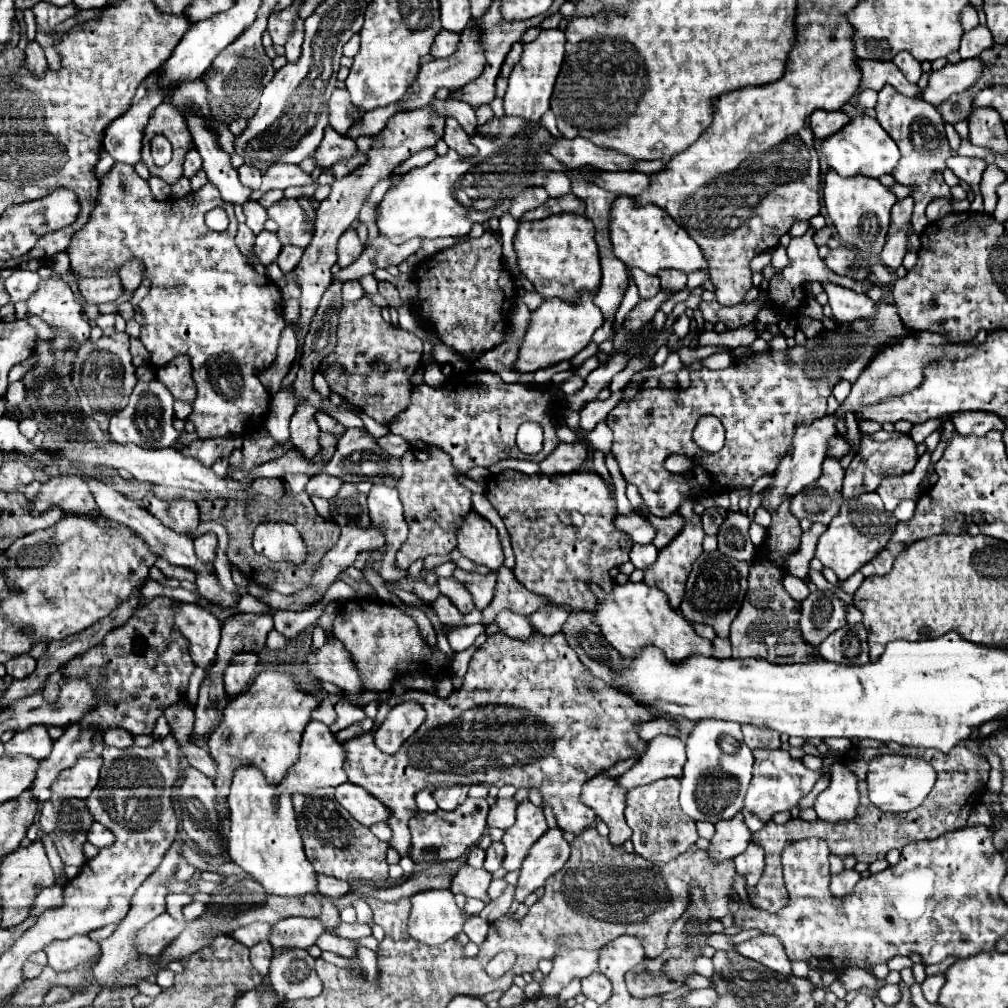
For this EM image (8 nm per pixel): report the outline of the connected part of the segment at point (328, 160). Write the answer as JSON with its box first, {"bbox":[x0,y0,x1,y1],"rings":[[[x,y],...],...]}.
{"bbox":[312,126,358,168],"rings":[[[328,126],[326,132],[324,132],[324,140],[322,140],[322,144],[318,146],[318,150],[314,152],[312,158],[314,158],[316,166],[330,168],[334,162],[344,160],[344,158],[350,158],[356,152],[358,152],[358,148],[356,148],[354,140],[350,140],[350,138],[338,134],[338,132],[334,132]]]}

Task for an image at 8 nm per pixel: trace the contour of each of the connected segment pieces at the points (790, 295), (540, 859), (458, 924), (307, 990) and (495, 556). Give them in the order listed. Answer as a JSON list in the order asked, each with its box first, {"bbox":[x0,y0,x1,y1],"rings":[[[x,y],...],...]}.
[{"bbox":[768,228,870,312],"rings":[[[810,228],[804,236],[792,238],[792,242],[790,242],[790,246],[788,246],[790,264],[788,264],[784,270],[780,270],[780,272],[770,280],[768,294],[770,294],[770,300],[774,302],[774,306],[776,306],[778,310],[794,312],[796,308],[800,308],[800,304],[802,304],[804,298],[806,298],[806,292],[804,292],[804,290],[806,290],[806,284],[808,284],[808,282],[814,282],[814,280],[818,280],[818,282],[830,280],[830,282],[842,284],[842,286],[846,286],[846,288],[850,288],[850,290],[856,290],[856,292],[862,292],[862,294],[866,294],[868,288],[870,288],[870,282],[856,282],[856,280],[852,280],[852,278],[844,278],[844,276],[838,276],[836,272],[828,270],[828,266],[824,264],[824,260],[818,256],[818,248],[816,248],[812,236],[814,236],[814,230]]]},{"bbox":[514,830,570,902],"rings":[[[548,830],[534,848],[530,848],[526,860],[520,868],[520,878],[516,884],[514,898],[518,902],[524,902],[528,894],[544,886],[544,882],[562,870],[562,866],[568,862],[570,856],[570,844],[564,840],[562,830]]]},{"bbox":[408,888,466,946],"rings":[[[448,888],[418,892],[410,902],[408,934],[414,940],[426,946],[440,946],[462,932],[466,914],[458,908],[454,894]]]},{"bbox":[270,948,322,1000],"rings":[[[278,948],[270,958],[270,982],[276,990],[278,1000],[298,1000],[298,998],[314,998],[322,992],[322,982],[314,970],[314,958],[300,948]]]},{"bbox":[456,510,504,570],"rings":[[[474,510],[462,518],[456,540],[462,556],[470,558],[476,564],[488,566],[490,570],[498,568],[498,560],[504,560],[496,528]]]}]

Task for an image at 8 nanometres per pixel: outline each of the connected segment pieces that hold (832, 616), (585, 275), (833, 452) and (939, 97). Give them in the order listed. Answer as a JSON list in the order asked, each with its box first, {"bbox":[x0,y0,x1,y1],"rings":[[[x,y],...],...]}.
[{"bbox":[800,590,846,648],"rings":[[[816,590],[802,602],[800,632],[806,644],[818,648],[826,636],[842,626],[846,626],[844,604],[830,592]]]},{"bbox":[514,214,600,302],"rings":[[[556,214],[538,222],[520,222],[514,238],[518,266],[546,300],[560,298],[564,302],[578,302],[582,290],[596,292],[600,286],[600,258],[594,242],[594,226],[578,214]]]},{"bbox":[826,434,850,460],"rings":[[[836,434],[828,440],[828,452],[826,452],[826,458],[836,458],[840,460],[842,456],[846,456],[850,452],[850,444],[846,440],[846,436],[842,434]]]},{"bbox":[922,58,982,106],"rings":[[[976,58],[962,60],[958,64],[946,64],[930,74],[926,92],[922,92],[922,100],[930,102],[932,106],[940,106],[952,94],[968,90],[978,80],[980,72],[982,64],[978,64]]]}]

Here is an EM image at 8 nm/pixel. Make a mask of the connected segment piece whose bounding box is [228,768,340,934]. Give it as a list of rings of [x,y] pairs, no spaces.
[[[238,768],[228,796],[228,804],[230,804],[228,856],[248,876],[252,876],[258,884],[262,884],[266,894],[276,894],[276,896],[314,894],[322,906],[316,918],[324,924],[326,932],[332,934],[340,924],[340,912],[332,900],[322,898],[322,894],[318,892],[316,872],[304,854],[290,796],[282,794],[278,800],[278,808],[274,808],[272,804],[274,794],[276,794],[276,786],[266,784],[262,772],[258,772],[256,768]]]

